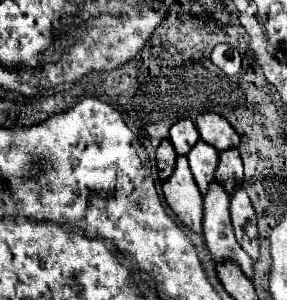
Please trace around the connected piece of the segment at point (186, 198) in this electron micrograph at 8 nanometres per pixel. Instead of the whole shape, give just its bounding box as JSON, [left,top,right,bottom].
[163,156,203,232]

